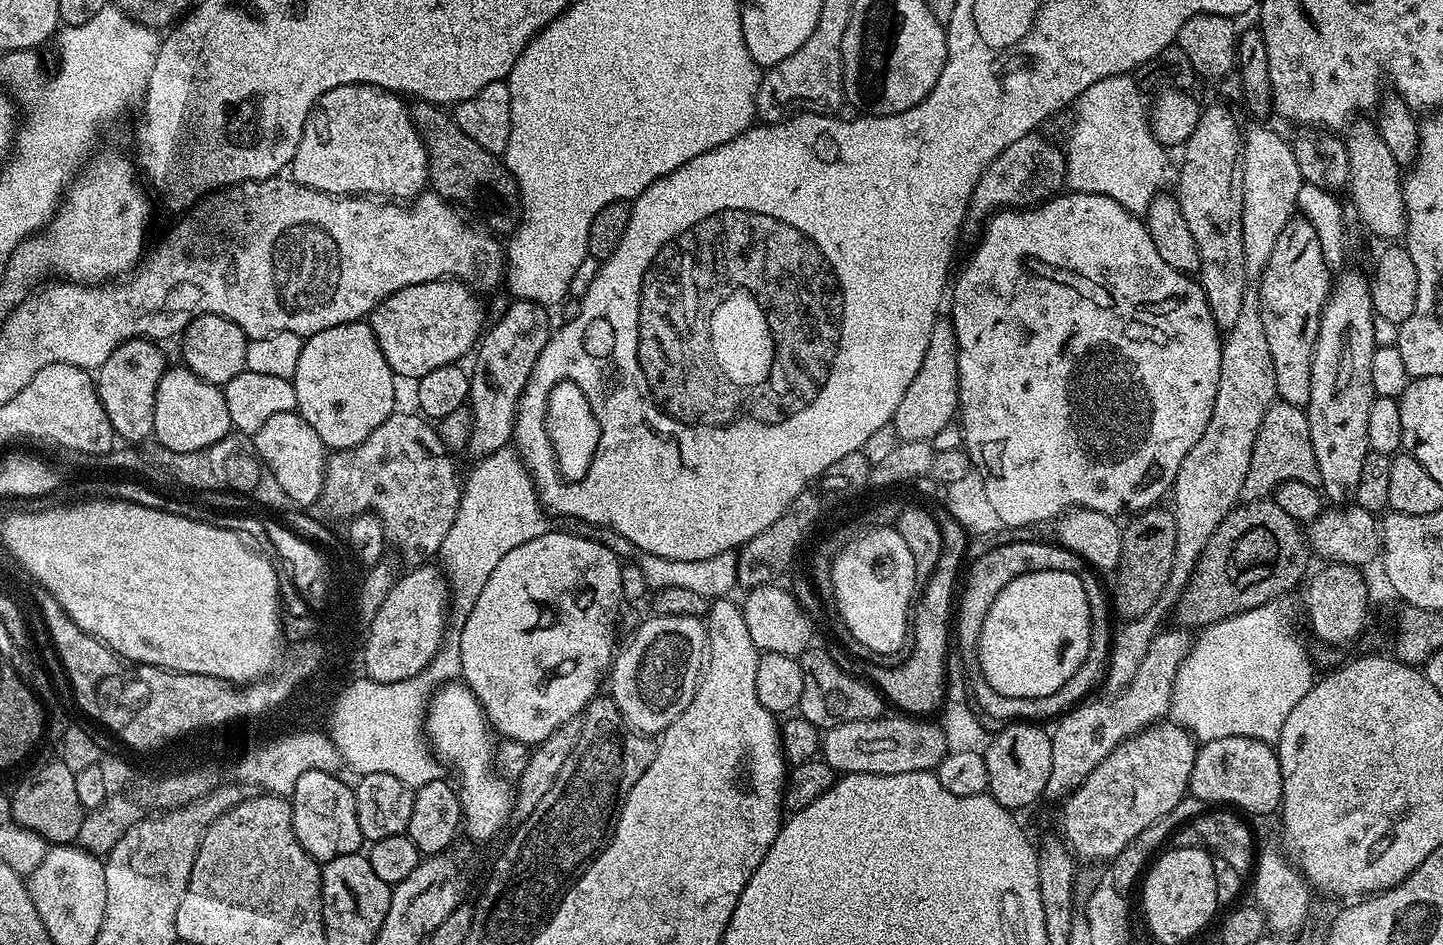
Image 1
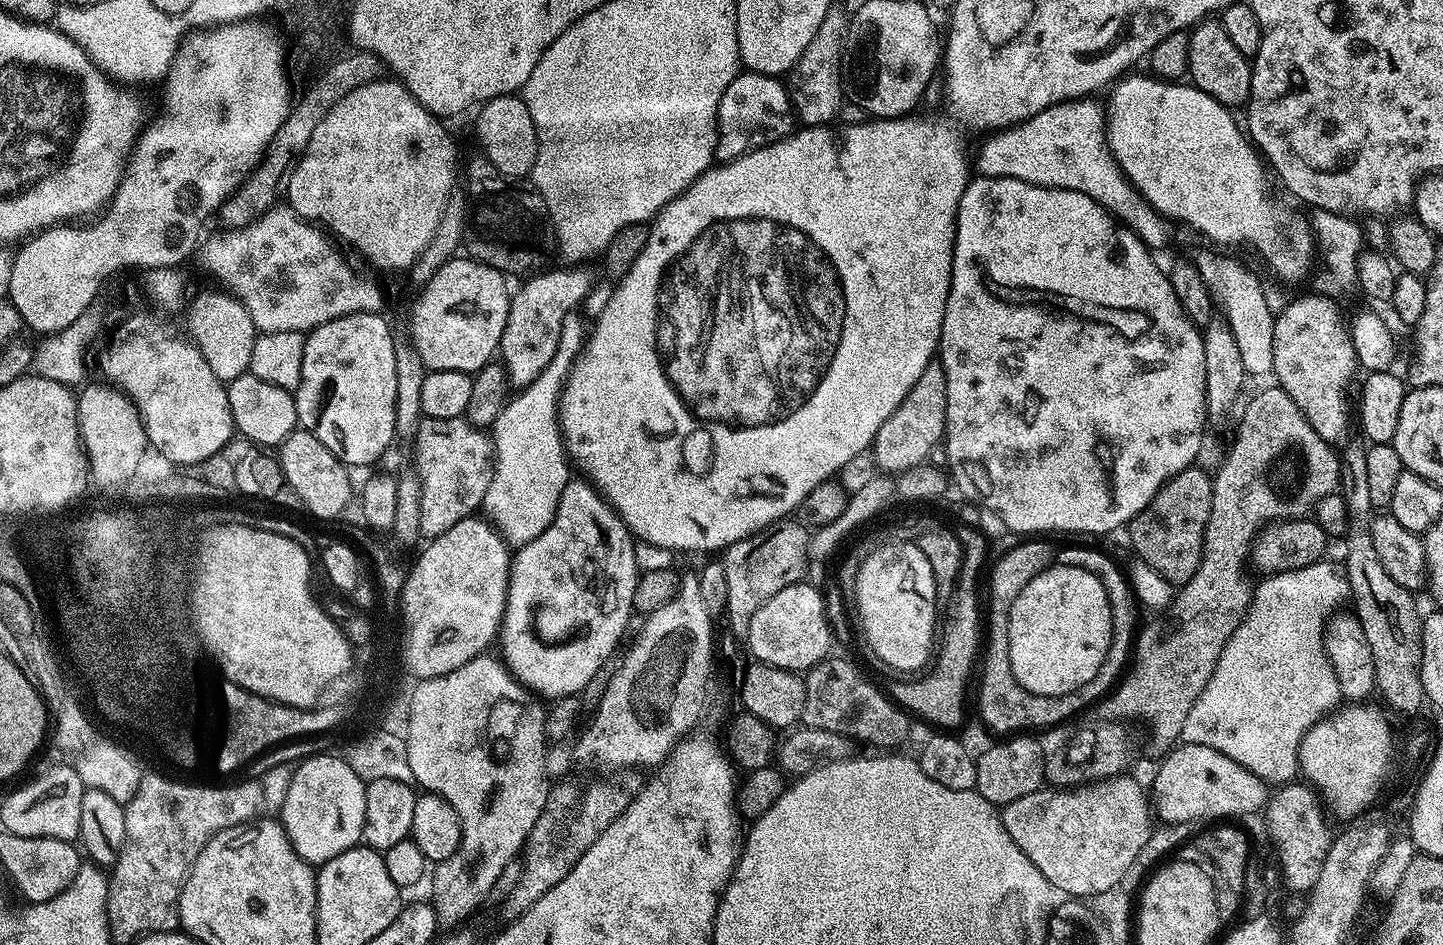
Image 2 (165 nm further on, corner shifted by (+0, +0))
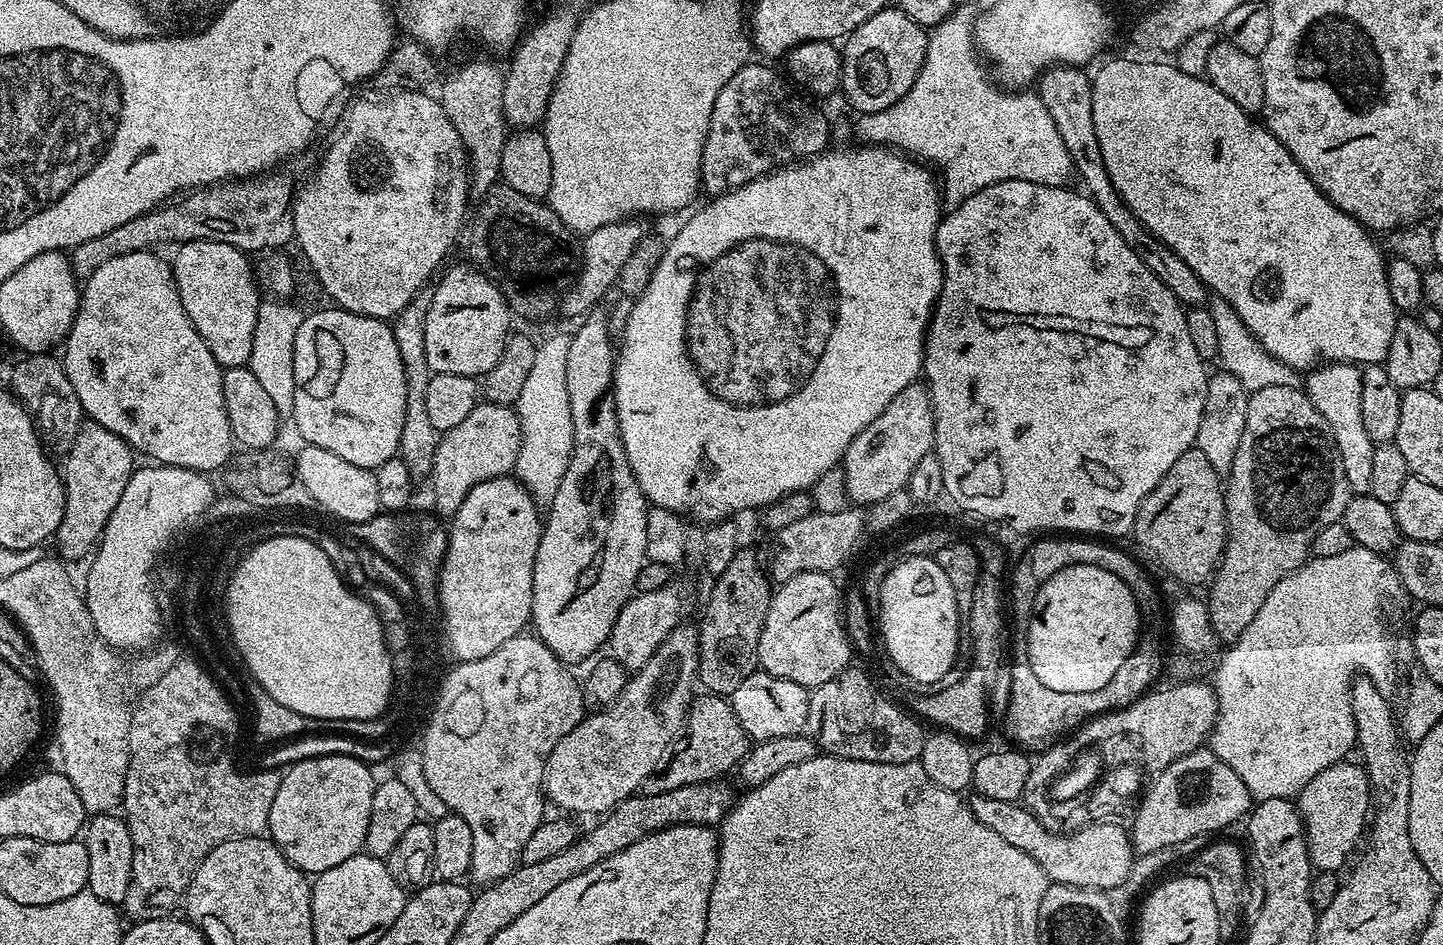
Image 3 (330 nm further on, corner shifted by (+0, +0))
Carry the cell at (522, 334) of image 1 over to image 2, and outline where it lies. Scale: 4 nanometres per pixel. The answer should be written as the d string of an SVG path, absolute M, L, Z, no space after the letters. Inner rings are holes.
M564 266L561 272L544 272L548 270L540 270L535 274L529 275L528 280L520 289L511 293L508 301L508 317L506 318L506 330L502 330L502 338L500 339L500 346L498 349L498 360L499 363L504 365L504 370L508 375L508 383L513 389L519 390L530 386L530 382L534 382L534 378L538 378L538 374L542 374L542 370L546 370L546 366L550 366L550 358L554 358L554 350L558 350L558 338L562 334L562 321L566 318L566 314L577 311L581 306L580 303L588 296L588 287L591 286L592 280L584 272L579 272L581 269L576 266Z

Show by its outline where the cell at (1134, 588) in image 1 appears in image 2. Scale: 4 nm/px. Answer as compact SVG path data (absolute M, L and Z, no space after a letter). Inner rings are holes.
M1198 466L1184 468L1154 494L1154 498L1127 525L1137 557L1154 566L1166 582L1184 584L1198 570L1206 534L1206 522L1212 509L1212 481Z

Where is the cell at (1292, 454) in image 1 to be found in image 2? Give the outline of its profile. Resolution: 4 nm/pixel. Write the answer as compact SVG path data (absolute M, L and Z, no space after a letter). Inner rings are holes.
M1278 386L1271 387L1262 389L1245 406L1244 413L1240 416L1240 425L1236 428L1236 441L1233 442L1224 465L1214 474L1212 509L1206 522L1198 570L1184 584L1179 585L1166 611L1157 615L1160 617L1150 621L1144 629L1139 629L1134 640L1134 659L1126 675L1103 701L1104 708L1113 716L1108 715L1113 721L1122 722L1118 720L1140 716L1141 722L1148 724L1152 731L1152 737L1148 740L1148 752L1156 756L1155 758L1163 758L1177 747L1182 726L1186 726L1186 718L1190 715L1190 706L1198 702L1198 694L1202 694L1206 682L1210 682L1210 674L1214 674L1214 666L1218 666L1218 658L1226 642L1230 642L1234 630L1238 630L1252 605L1254 592L1250 584L1248 588L1244 581L1243 570L1244 564L1246 568L1256 533L1265 524L1277 520L1307 517L1319 500L1337 491L1342 484L1342 460L1338 452L1335 452L1337 449L1318 438L1318 434L1314 434L1314 426L1306 422L1302 410L1294 406L1294 398L1290 398L1290 394L1286 394Z

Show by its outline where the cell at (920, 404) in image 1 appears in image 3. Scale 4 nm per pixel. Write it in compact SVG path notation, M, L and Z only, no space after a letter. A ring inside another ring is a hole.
M913 382L908 384L899 392L890 402L890 406L886 406L886 410L882 414L878 414L878 418L874 418L874 422L870 422L862 431L859 432L850 442L850 446L844 451L844 459L842 461L842 471L844 473L844 481L846 482L846 490L848 491L847 499L858 506L871 506L886 498L889 494L901 491L907 485L914 469L918 466L918 462L933 451L936 443L936 423L934 422L934 414L932 413L932 396L928 393L928 385L924 382Z

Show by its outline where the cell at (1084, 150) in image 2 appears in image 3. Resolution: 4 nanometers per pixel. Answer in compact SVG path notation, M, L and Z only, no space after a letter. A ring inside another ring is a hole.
M957 7L951 16L931 29L922 70L908 93L886 110L855 117L856 132L864 139L861 141L868 146L891 145L893 149L919 158L935 169L943 203L949 209L966 202L970 194L1003 180L1034 182L1051 188L1065 187L1068 179L1074 176L1072 156L1066 150L1066 142L1062 142L1062 134L1058 134L1058 126L1054 126L1054 118L1046 114L1046 106L1042 106L1039 95L1032 93L1031 96L1028 90L1012 90L1007 96L1003 87L995 88L980 73L975 50L977 52L974 47L974 12Z

